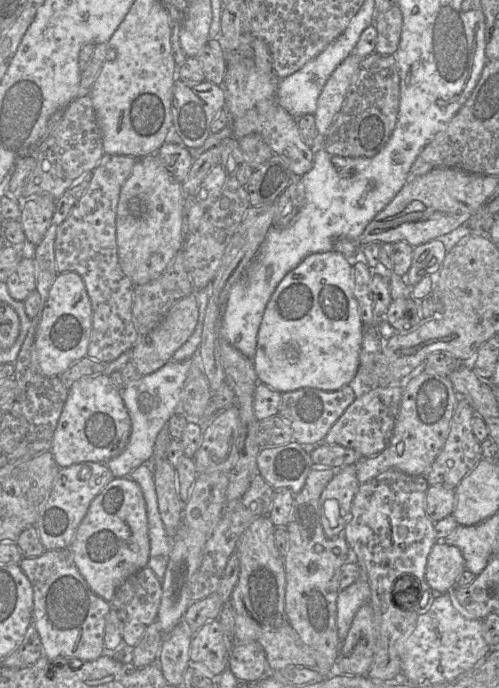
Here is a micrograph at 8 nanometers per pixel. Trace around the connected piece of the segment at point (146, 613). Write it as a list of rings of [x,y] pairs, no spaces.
[[[148,567],[129,576],[117,588],[110,605],[111,609],[116,610],[119,619],[122,621],[122,638],[124,643],[134,647],[142,638],[146,628],[156,621],[161,596],[161,581]]]

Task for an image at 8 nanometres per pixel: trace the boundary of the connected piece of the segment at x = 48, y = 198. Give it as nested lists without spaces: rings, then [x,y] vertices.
[[[49,193],[32,196],[21,203],[19,221],[26,240],[35,247],[41,243],[50,226],[56,199]]]

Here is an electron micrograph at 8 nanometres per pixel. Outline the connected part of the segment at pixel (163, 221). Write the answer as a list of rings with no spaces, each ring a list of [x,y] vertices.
[[[157,154],[137,159],[119,197],[116,216],[118,257],[123,272],[133,284],[145,284],[157,278],[182,249],[185,239],[184,193],[179,182],[164,166]]]

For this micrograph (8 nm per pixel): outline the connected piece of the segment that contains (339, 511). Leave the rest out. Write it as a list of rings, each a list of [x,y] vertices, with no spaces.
[[[349,465],[336,470],[319,499],[319,516],[323,531],[328,538],[343,535],[351,516],[353,498],[360,484],[356,466]]]

